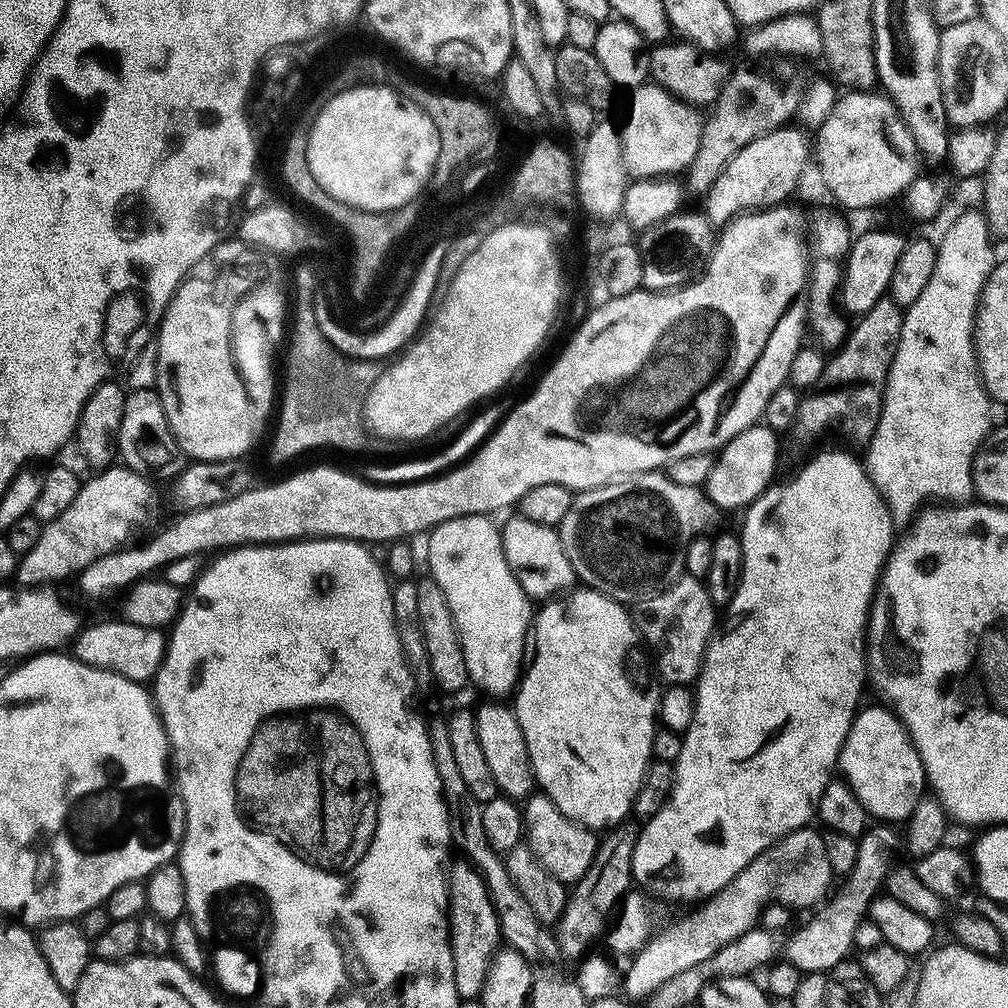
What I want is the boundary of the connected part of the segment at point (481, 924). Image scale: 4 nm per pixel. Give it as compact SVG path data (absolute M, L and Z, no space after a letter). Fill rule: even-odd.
M467 862L458 864L451 869L448 889L448 925L454 954L454 982L458 986L461 1001L479 1001L484 995L486 978L492 964L502 951L500 919L490 898L490 890L479 870Z

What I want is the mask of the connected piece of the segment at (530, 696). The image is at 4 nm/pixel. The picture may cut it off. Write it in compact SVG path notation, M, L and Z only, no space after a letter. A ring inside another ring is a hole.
M584 586L579 590L573 590L557 599L547 601L539 609L534 620L534 648L536 644L536 657L531 657L526 671L521 679L520 687L515 693L514 711L518 722L522 726L522 734L526 734L526 746L530 750L532 768L536 772L536 783L542 789L543 795L548 796L574 822L578 822L584 828L590 828L593 832L603 833L603 828L615 830L625 823L633 815L636 807L636 799L642 790L642 782L646 778L649 768L654 763L652 751L656 748L656 728L658 729L658 700L655 696L647 696L644 692L639 692L632 685L632 680L628 677L628 672L624 669L624 663L628 660L628 651L638 644L638 629L633 613L619 600L612 600L608 596L603 596L601 592L595 592L592 588Z

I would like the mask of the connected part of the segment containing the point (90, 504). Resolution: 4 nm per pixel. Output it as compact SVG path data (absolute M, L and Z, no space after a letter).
M123 466L103 469L92 481L85 483L80 489L74 506L62 514L62 518L54 518L54 522L43 525L43 532L37 546L23 556L20 569L16 572L16 580L24 588L42 588L59 585L59 580L79 577L98 558L109 556L131 545L132 540L152 520L152 511L156 508L156 488L147 476L139 476Z

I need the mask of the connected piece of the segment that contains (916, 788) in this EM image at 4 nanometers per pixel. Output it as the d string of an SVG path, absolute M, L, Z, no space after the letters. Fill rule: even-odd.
M865 707L852 724L840 755L839 771L858 794L869 817L892 826L903 825L926 795L924 763L896 713L887 707Z

